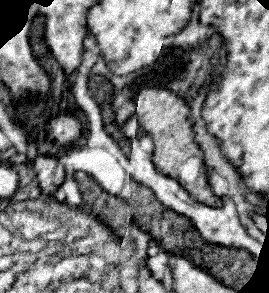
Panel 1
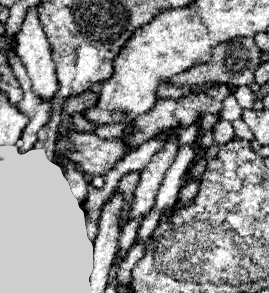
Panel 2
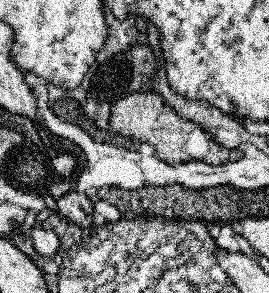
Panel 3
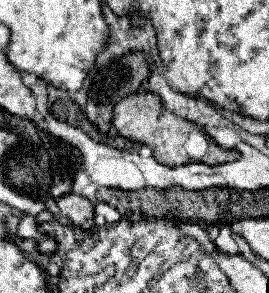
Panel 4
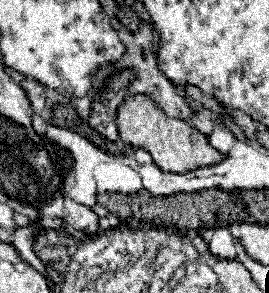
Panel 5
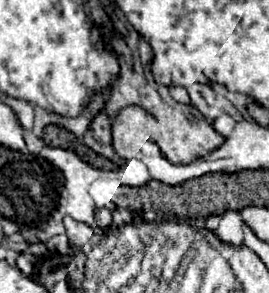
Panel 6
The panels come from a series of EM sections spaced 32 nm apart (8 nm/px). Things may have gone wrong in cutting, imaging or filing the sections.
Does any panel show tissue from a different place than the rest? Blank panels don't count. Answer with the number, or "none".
2

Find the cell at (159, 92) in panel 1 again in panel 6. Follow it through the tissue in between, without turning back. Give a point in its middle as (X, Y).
(137, 136)

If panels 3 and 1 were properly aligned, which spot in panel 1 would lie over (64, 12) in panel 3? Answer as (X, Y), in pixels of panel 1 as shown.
(155, 8)

